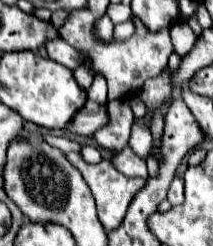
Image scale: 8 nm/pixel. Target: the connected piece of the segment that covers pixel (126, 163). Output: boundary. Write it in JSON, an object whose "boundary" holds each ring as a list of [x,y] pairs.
{"boundary":[[[126,146],[126,148],[120,150],[118,154],[114,154],[114,156],[110,158],[110,162],[112,162],[114,168],[118,168],[118,172],[122,172],[124,176],[142,176],[142,178],[148,178],[146,160],[140,158],[130,146]]]}

